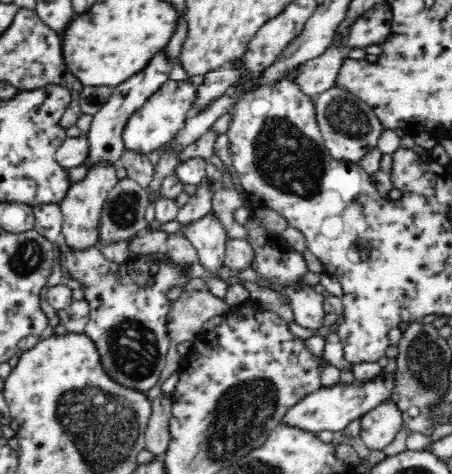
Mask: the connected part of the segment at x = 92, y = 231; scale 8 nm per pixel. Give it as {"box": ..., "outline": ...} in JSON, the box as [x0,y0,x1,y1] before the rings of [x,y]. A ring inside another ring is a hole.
{"box":[60,161,120,249],"outline":[[[99,161],[93,167],[85,169],[85,177],[73,180],[65,197],[61,200],[60,208],[63,214],[63,227],[61,237],[72,249],[87,249],[97,246],[99,241],[99,217],[101,209],[109,192],[120,180],[117,177],[115,163]]]}

